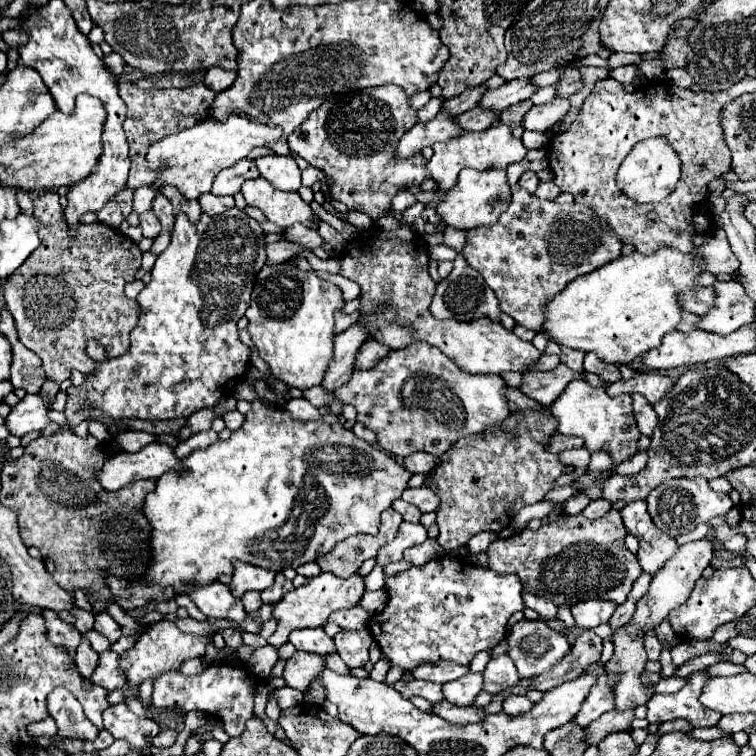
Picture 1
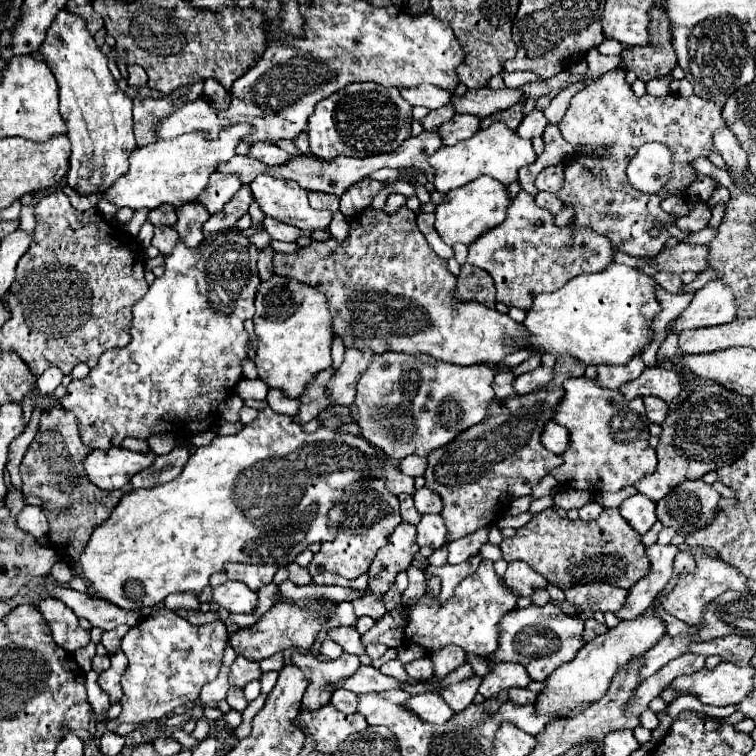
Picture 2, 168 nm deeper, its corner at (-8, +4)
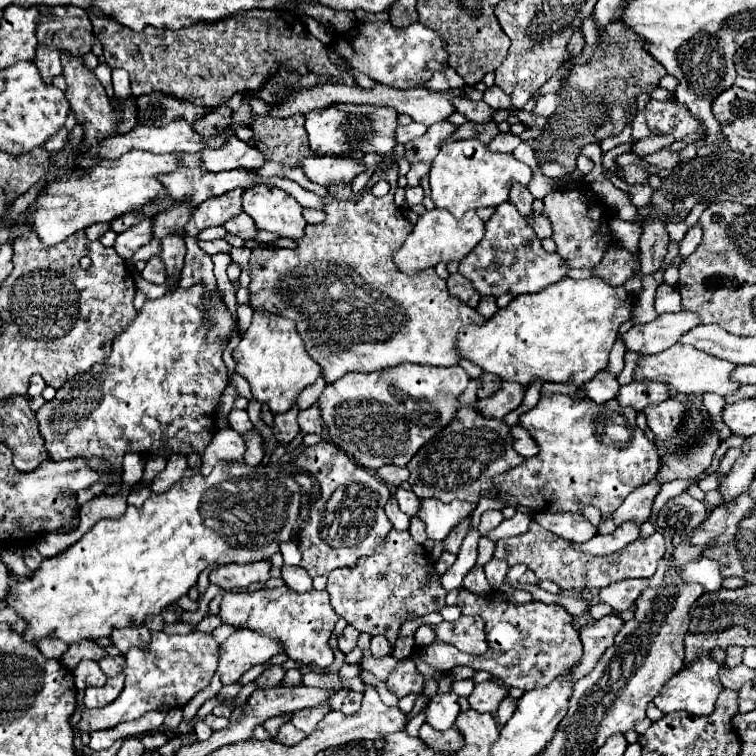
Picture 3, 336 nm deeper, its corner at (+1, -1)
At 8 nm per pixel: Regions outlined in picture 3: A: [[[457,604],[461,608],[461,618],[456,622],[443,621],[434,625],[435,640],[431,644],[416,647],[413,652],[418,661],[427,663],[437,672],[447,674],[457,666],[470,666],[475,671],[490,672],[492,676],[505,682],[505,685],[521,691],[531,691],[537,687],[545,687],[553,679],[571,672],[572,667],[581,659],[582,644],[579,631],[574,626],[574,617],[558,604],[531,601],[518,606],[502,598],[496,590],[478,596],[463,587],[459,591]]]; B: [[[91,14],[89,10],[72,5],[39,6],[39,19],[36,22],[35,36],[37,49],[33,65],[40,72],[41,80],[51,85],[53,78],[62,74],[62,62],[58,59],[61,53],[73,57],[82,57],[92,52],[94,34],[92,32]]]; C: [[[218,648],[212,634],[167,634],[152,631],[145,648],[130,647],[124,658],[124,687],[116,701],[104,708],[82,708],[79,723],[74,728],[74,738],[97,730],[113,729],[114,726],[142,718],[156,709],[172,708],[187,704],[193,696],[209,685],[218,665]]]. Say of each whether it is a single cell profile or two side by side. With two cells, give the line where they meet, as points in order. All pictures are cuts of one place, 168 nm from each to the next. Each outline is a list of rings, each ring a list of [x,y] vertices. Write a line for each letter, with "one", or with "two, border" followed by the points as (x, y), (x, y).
A: two, border (462, 615), (475, 614), (484, 622), (488, 647), (482, 654), (465, 653), (436, 637)
B: one
C: one

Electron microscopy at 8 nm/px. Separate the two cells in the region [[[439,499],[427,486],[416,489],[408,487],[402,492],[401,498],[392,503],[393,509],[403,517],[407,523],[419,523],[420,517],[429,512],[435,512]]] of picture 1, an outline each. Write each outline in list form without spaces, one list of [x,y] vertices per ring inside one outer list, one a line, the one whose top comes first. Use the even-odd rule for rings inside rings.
[[[427,486],[416,489],[408,487],[402,492],[401,499],[410,503],[423,514],[435,512],[439,505],[439,499]]]
[[[401,498],[395,499],[392,507],[403,517],[403,521],[407,521],[407,523],[419,523],[420,517],[423,515],[417,508],[414,508],[413,505],[406,503],[406,501],[403,501]]]

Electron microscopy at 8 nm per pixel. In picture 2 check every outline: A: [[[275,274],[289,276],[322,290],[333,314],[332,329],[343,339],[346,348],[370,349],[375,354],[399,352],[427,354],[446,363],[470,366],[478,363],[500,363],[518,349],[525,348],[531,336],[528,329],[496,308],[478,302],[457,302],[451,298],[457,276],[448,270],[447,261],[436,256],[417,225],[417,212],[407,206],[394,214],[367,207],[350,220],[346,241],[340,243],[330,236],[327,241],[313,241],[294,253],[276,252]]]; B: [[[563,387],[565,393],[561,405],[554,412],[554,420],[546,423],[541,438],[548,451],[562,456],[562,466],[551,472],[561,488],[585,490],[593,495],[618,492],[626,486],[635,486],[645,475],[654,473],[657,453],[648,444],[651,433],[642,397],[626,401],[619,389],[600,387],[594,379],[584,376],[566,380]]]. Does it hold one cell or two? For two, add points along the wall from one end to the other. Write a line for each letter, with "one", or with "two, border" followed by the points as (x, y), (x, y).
A: one
B: two, border (553, 420), (568, 430), (568, 443), (562, 455)

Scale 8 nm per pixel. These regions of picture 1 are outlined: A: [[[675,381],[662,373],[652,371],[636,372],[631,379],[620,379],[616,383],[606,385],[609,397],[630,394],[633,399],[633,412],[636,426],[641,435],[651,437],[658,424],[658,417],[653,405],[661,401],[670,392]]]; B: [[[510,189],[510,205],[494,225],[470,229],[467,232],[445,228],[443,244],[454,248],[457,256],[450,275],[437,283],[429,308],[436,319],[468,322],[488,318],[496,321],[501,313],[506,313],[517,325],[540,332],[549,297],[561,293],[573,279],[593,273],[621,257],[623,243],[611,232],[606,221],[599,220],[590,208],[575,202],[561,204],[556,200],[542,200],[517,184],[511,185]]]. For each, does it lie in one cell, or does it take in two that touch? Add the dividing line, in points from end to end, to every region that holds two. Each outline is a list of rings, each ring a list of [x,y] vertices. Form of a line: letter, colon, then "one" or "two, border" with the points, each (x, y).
A: two, border (630, 395), (633, 392), (637, 392), (652, 405)
B: two, border (466, 232), (460, 251), (461, 255), (483, 278), (494, 293), (501, 312)

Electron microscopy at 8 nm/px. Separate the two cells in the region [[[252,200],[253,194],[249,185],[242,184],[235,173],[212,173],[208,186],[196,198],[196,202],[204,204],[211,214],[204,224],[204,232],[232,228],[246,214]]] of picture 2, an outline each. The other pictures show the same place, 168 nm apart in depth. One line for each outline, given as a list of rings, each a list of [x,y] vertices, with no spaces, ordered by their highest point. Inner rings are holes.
[[[214,172],[210,175],[208,186],[201,196],[196,198],[196,202],[204,204],[209,214],[218,213],[242,185],[235,173]]]
[[[243,184],[240,190],[230,198],[229,203],[226,203],[218,213],[211,214],[210,219],[204,224],[204,232],[212,233],[232,228],[246,214],[252,200],[252,190],[249,185]]]

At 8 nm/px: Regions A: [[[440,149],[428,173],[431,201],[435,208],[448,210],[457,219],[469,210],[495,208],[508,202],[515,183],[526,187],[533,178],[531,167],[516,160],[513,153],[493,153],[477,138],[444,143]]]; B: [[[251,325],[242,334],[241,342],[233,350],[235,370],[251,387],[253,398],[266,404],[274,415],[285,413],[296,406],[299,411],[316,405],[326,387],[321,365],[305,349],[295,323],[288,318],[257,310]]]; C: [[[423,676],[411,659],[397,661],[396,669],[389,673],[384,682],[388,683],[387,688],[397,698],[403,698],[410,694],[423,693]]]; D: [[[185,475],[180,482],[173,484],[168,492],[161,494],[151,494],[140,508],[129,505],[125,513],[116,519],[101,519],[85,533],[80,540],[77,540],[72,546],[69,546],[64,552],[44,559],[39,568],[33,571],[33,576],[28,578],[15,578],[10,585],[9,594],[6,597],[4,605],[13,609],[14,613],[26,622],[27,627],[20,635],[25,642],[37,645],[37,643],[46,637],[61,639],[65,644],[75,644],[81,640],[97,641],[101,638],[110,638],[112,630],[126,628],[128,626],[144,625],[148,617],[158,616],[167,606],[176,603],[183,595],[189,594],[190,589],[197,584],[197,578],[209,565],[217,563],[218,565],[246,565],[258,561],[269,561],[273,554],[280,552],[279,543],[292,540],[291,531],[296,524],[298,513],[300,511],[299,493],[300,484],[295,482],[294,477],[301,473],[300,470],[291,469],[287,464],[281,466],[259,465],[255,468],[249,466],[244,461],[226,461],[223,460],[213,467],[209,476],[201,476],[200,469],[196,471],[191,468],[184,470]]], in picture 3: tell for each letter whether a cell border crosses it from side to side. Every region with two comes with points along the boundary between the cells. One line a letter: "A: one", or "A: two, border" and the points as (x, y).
A: one
B: two, border (321, 377), (307, 385), (296, 396), (295, 405)
C: one
D: one

